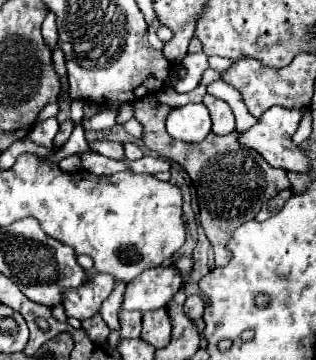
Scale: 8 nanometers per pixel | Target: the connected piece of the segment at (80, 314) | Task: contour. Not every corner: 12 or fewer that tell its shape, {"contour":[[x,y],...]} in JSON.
{"contour":[[97,274],[87,284],[65,290],[69,318],[99,314],[115,286],[113,276]]}

